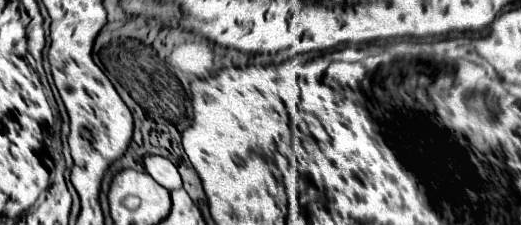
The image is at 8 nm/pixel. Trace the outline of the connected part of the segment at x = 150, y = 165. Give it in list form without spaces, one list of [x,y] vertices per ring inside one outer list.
[[[156,155],[144,157],[144,169],[156,183],[166,187],[168,191],[182,187],[182,179],[178,175],[178,169],[174,169],[174,165],[170,161],[166,161],[164,157],[156,157]]]

